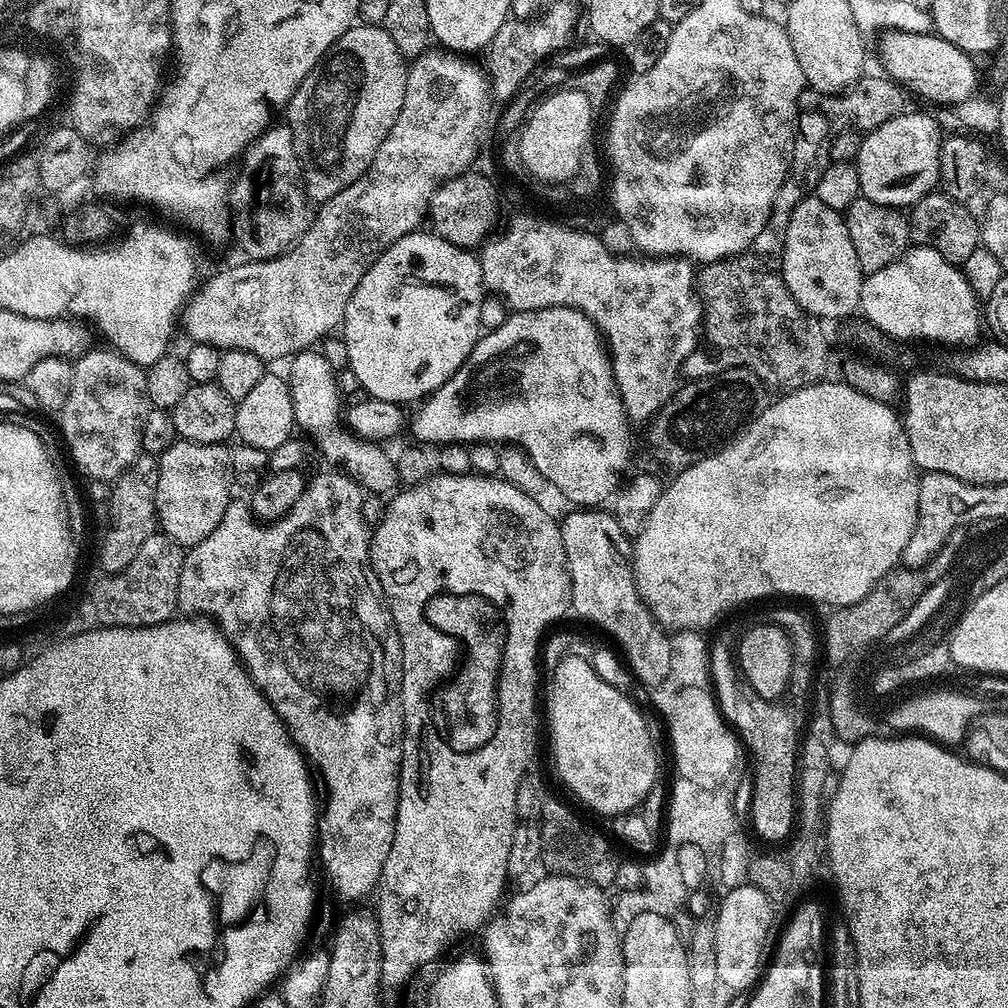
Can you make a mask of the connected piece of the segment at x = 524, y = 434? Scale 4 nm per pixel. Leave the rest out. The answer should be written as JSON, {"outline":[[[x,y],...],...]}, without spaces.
{"outline":[[[539,308],[529,312],[512,312],[505,318],[502,326],[492,331],[485,331],[481,335],[480,341],[474,346],[474,350],[466,358],[466,362],[456,373],[440,387],[437,392],[431,393],[419,405],[416,412],[416,425],[413,426],[412,432],[417,436],[419,443],[424,446],[439,446],[441,444],[466,444],[473,445],[481,442],[507,442],[509,445],[518,446],[534,462],[538,470],[574,506],[580,504],[600,504],[603,500],[611,501],[614,493],[621,487],[622,479],[620,475],[624,472],[624,467],[634,456],[634,432],[629,427],[629,420],[626,410],[623,409],[623,403],[620,400],[620,391],[616,389],[615,374],[612,373],[612,361],[610,353],[602,339],[602,333],[599,328],[593,324],[591,318],[584,312],[579,312],[576,308]]]}

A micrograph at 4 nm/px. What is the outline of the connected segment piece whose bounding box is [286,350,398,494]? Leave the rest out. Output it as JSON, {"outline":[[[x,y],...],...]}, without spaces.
{"outline":[[[309,350],[291,357],[288,366],[286,379],[290,398],[294,402],[296,428],[311,437],[316,448],[320,447],[321,454],[332,463],[329,465],[351,476],[365,493],[388,491],[391,493],[398,484],[395,459],[391,455],[387,456],[379,443],[363,440],[342,426],[342,408],[340,412],[342,393],[337,384],[337,373],[333,372],[330,362],[326,362],[326,358],[319,350]]]}

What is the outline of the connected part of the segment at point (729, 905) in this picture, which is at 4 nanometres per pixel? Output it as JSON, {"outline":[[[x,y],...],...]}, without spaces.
{"outline":[[[750,883],[729,888],[723,894],[724,901],[721,902],[716,916],[714,912],[714,955],[718,961],[718,978],[725,989],[751,989],[762,972],[760,955],[764,952],[764,943],[767,942],[768,931],[772,928],[774,905],[766,898],[766,894],[762,894],[762,890]]]}

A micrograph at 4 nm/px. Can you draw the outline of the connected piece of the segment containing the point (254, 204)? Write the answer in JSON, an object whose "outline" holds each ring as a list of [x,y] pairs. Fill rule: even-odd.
{"outline":[[[287,123],[278,124],[268,127],[244,151],[239,165],[240,173],[237,176],[235,173],[228,194],[232,234],[248,260],[269,260],[288,251],[303,238],[314,215],[308,193],[304,191],[302,169],[294,150],[292,131]],[[252,168],[256,169],[252,172]]]}

